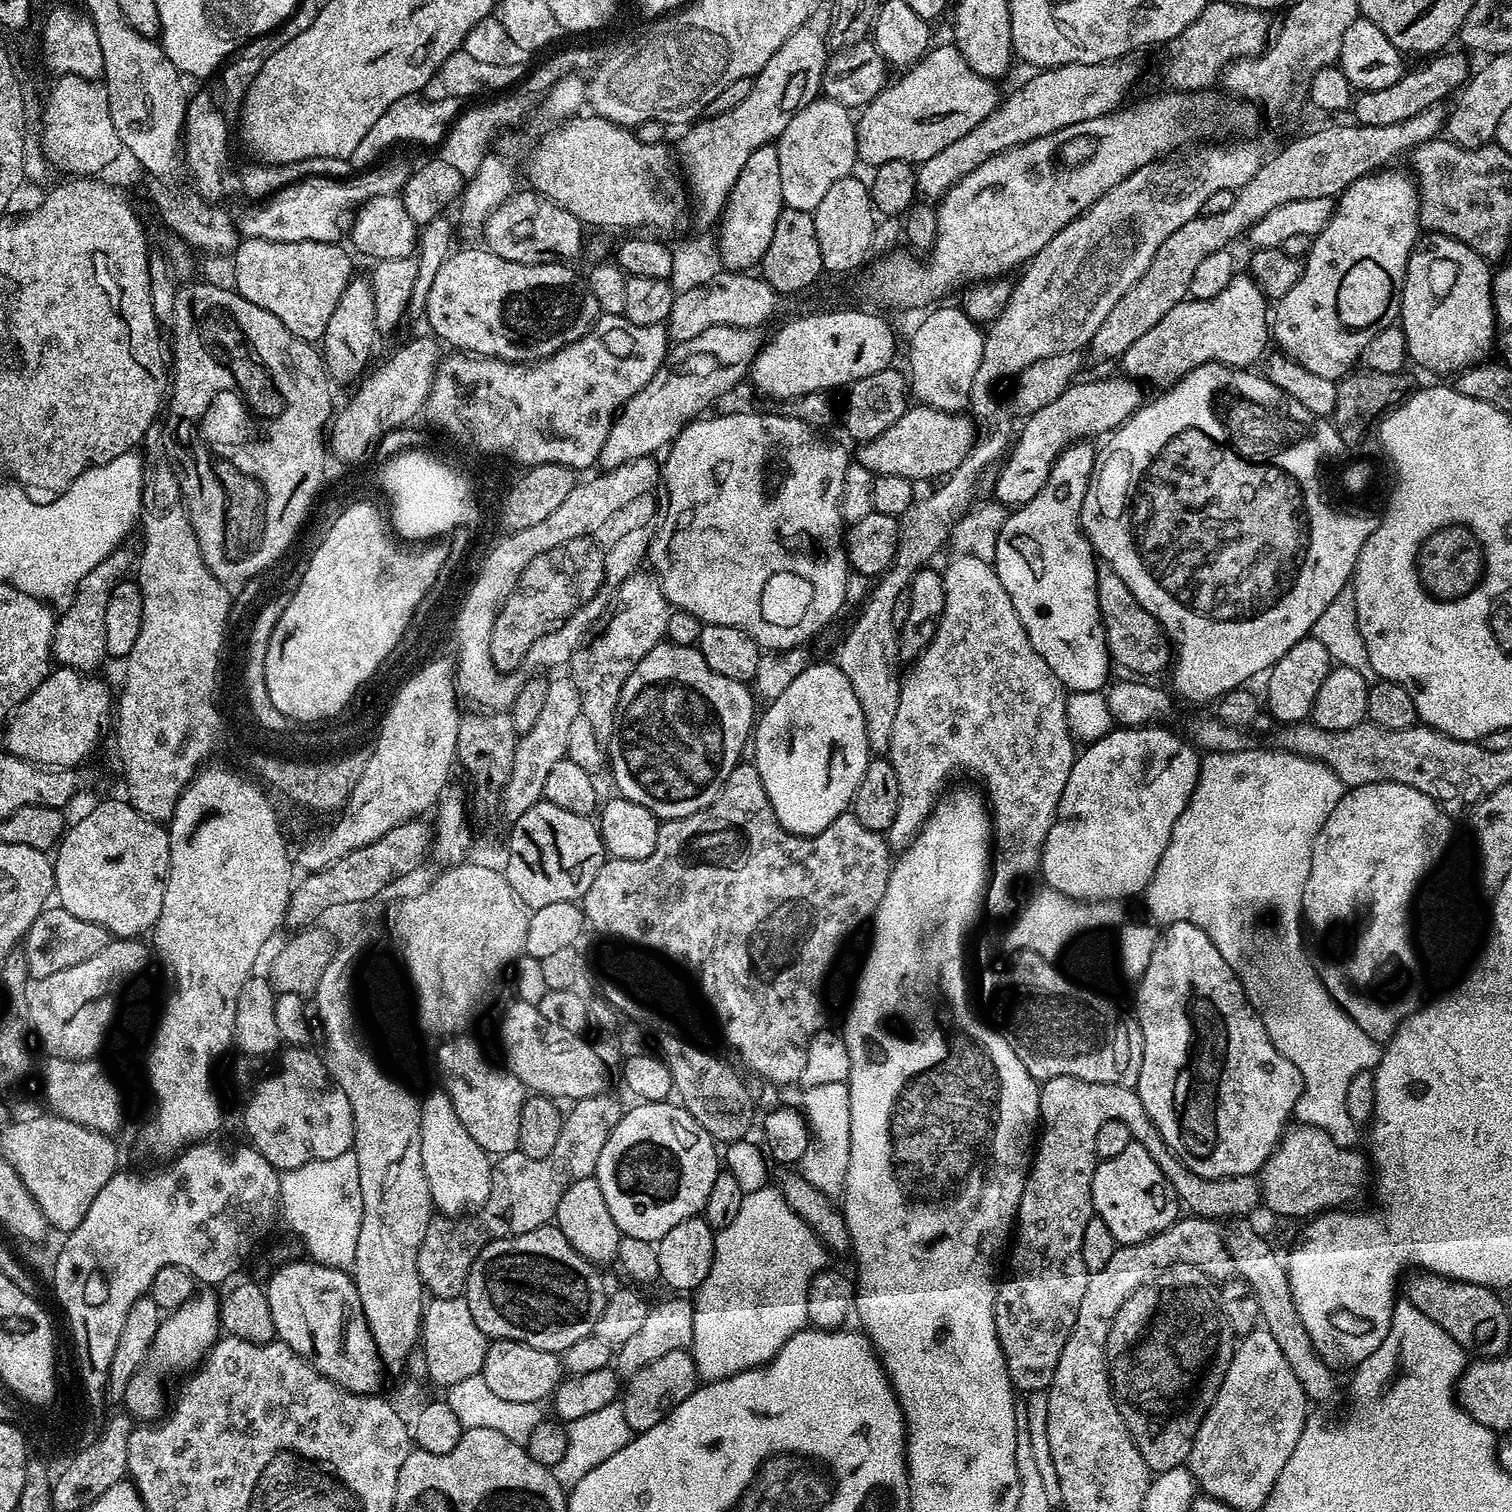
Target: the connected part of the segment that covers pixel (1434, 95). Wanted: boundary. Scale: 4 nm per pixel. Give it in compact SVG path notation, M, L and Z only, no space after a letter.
M1452 50L1431 57L1429 64L1421 68L1405 71L1401 80L1394 82L1394 86L1386 86L1386 90L1370 90L1360 92L1355 97L1350 109L1355 123L1366 126L1390 126L1394 122L1406 122L1406 118L1414 118L1418 110L1426 110L1426 106L1447 101L1447 96L1459 93L1460 89L1468 83L1470 67L1460 56L1455 56Z

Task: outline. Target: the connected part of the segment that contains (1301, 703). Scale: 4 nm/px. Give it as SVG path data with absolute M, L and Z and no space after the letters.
M1311 634L1290 646L1290 650L1286 650L1286 654L1282 654L1280 661L1267 673L1266 712L1269 712L1280 726L1307 721L1312 715L1314 698L1318 698L1318 690L1322 682L1326 682L1333 667L1330 654L1326 654L1326 646L1322 646L1322 642L1318 642Z

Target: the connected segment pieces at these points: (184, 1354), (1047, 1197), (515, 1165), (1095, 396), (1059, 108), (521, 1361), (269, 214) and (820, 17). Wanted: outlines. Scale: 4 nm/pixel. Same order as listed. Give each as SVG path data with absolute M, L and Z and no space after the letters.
M200 1290L182 1306L171 1309L161 1319L158 1334L150 1349L150 1368L156 1372L176 1372L190 1364L196 1366L207 1356L209 1348L221 1335L220 1300L215 1291Z
M1055 1076L1043 1081L1040 1084L1038 1147L1030 1160L1028 1177L1022 1190L1022 1202L1016 1211L1014 1239L1010 1244L1012 1273L1009 1274L1008 1281L1005 1284L1003 1281L996 1290L996 1333L1002 1346L1008 1376L1017 1393L1042 1392L1052 1385L1062 1346L1066 1346L1066 1338L1070 1338L1070 1330L1074 1330L1074 1318L1078 1318L1078 1306L1082 1306L1082 1294L1086 1294L1086 1282L1090 1275L1086 1262L1082 1262L1082 1230L1086 1230L1086 1222L1090 1222L1094 1214L1090 1207L1092 1175L1098 1163L1094 1138L1098 1135L1102 1122L1111 1120L1121 1120L1130 1126L1145 1124L1143 1143L1150 1146L1154 1162L1158 1162L1162 1174L1176 1191L1176 1199L1191 1215L1225 1222L1231 1216L1248 1216L1256 1207L1261 1207L1261 1187L1255 1175L1211 1180L1188 1171L1188 1167L1175 1152L1169 1150L1158 1130L1149 1122L1135 1090L1106 1082L1086 1082L1082 1078L1069 1076Z
M605 1090L571 1105L572 1113L569 1111L564 1117L558 1143L546 1158L530 1158L519 1150L499 1157L492 1169L492 1193L475 1214L467 1218L440 1214L428 1223L418 1250L418 1274L433 1297L459 1297L474 1258L478 1258L489 1240L501 1240L545 1227L555 1217L565 1190L576 1180L595 1176L602 1146L606 1146L606 1138L610 1138L614 1126L626 1111L619 1098L610 1093Z
M1123 374L1112 376L1109 380L1080 382L1081 380L1071 383L1058 398L1024 420L1020 437L1017 440L1015 437L1006 459L999 465L1001 468L996 478L995 499L1000 504L1019 506L1030 502L1036 497L1038 490L1042 490L1052 464L1070 445L1092 438L1088 436L1103 437L1115 432L1146 400L1146 396L1140 393L1141 385Z
M1129 54L1118 60L1107 60L1101 64L1063 64L1057 68L1046 68L1037 71L1021 88L1013 90L1009 96L1005 95L996 108L970 134L962 134L946 146L946 150L938 150L934 158L926 158L916 168L916 191L925 201L936 202L945 196L958 181L966 178L970 170L982 166L990 157L997 156L1007 148L1016 148L1020 144L1030 142L1034 138L1042 138L1046 134L1054 134L1054 130L1062 130L1066 126L1074 126L1078 122L1086 122L1090 118L1107 116L1119 109L1125 103L1128 91L1136 84L1136 79L1144 72L1143 55Z
M492 1340L485 1350L481 1376L494 1394L509 1402L536 1403L547 1401L562 1379L562 1360L555 1352L538 1350L513 1340Z
M394 160L364 170L358 175L338 179L326 176L308 176L298 183L274 192L266 201L250 204L235 219L237 233L245 239L276 242L337 243L340 237L340 219L370 198L397 195L409 178L409 165Z
M821 6L813 10L810 18L806 18L806 22L802 22L802 26L774 50L770 62L766 62L754 77L750 94L746 94L734 110L701 118L685 131L689 132L680 140L678 163L690 177L691 195L700 199L702 223L715 225L721 219L734 182L738 182L738 174L742 174L742 166L746 166L750 154L779 140L782 130L790 126L790 118L821 95L833 22L833 13L827 12L826 8Z

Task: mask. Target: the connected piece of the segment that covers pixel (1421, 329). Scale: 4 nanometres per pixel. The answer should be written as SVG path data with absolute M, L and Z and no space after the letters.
M1428 232L1427 234L1421 235L1419 239L1417 239L1416 244L1412 247L1412 256L1408 259L1408 269L1406 270L1406 278L1404 279L1402 302L1400 303L1400 319L1398 324L1404 334L1407 355L1411 357L1411 359L1413 356L1428 372L1449 372L1449 374L1455 374L1463 369L1472 367L1473 364L1487 361L1489 359L1488 351L1490 351L1491 348L1493 351L1496 336L1496 311L1492 308L1493 275L1494 272L1490 267L1489 261L1483 260L1474 250L1470 250L1470 246L1466 246L1454 238L1443 236L1437 232Z

